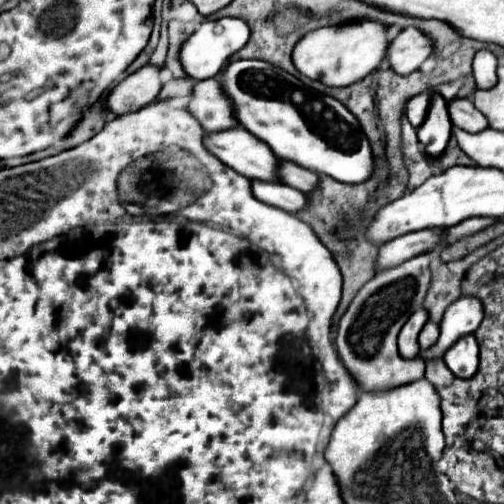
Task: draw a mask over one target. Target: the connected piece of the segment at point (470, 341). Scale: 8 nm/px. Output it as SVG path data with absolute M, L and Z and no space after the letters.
M467 334L459 338L443 356L449 370L459 378L471 378L477 372L479 364L479 346L475 342L475 336Z

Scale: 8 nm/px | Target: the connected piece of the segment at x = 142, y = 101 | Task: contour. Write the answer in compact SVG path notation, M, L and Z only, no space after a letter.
M145 64L137 72L129 74L123 82L115 86L115 90L107 98L107 108L121 116L127 110L139 110L147 106L151 100L155 100L161 92L161 66Z

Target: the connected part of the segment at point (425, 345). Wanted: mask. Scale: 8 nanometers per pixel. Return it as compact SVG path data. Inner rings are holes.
M429 320L419 334L419 346L421 346L421 350L429 350L437 340L439 340L439 324Z

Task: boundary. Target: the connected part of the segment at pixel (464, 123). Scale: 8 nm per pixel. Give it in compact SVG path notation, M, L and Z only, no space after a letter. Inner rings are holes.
M455 98L449 102L449 118L453 122L453 126L465 130L465 132L481 132L485 130L487 118L471 104L469 98Z

